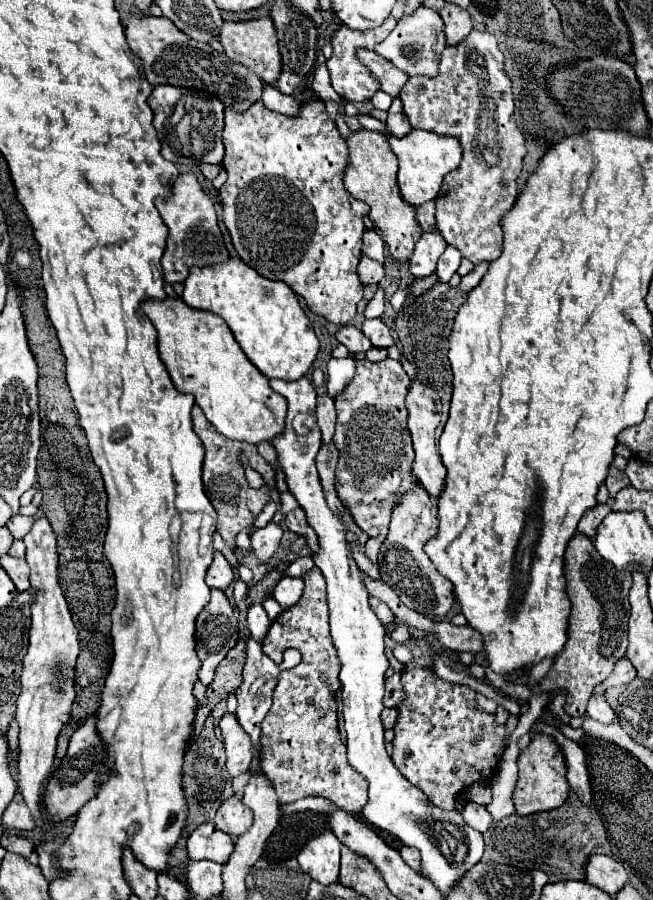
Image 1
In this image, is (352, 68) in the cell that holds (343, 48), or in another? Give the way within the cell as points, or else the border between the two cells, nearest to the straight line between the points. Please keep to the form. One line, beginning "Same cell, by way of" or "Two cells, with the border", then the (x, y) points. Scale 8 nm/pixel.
Same cell, by way of (346, 59)

